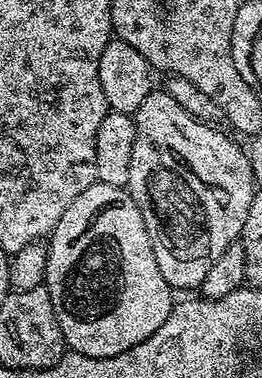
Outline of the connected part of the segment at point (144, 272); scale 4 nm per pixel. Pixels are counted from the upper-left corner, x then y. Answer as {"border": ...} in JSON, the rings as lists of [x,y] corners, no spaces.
{"border":[[[95,182],[83,189],[83,193],[67,205],[67,213],[59,217],[53,234],[48,236],[47,250],[49,256],[43,285],[51,293],[59,329],[63,329],[66,348],[72,354],[96,359],[115,357],[147,341],[147,337],[151,337],[173,312],[174,288],[163,281],[163,273],[159,273],[159,261],[155,261],[155,249],[151,249],[143,213],[139,213],[139,205],[135,205],[126,188]]]}

